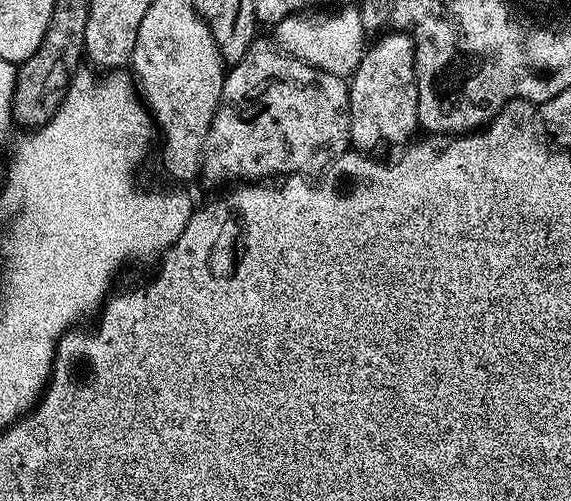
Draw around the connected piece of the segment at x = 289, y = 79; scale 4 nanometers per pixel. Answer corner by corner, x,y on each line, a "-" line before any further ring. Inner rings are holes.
262,39
255,40
254,44
248,47
248,51
243,57
229,66
222,84
222,98
210,123
210,129
206,132
206,144
200,154
200,173
203,178
206,176
210,181
238,181
241,177
254,179
280,172
286,173
282,175
302,175
298,173
304,172
306,165
322,165
325,161
334,163
343,153
347,152
350,145
349,84
343,78
332,75
328,71
317,69
303,61
297,61
296,58
279,51
269,40
266,41
262,41

